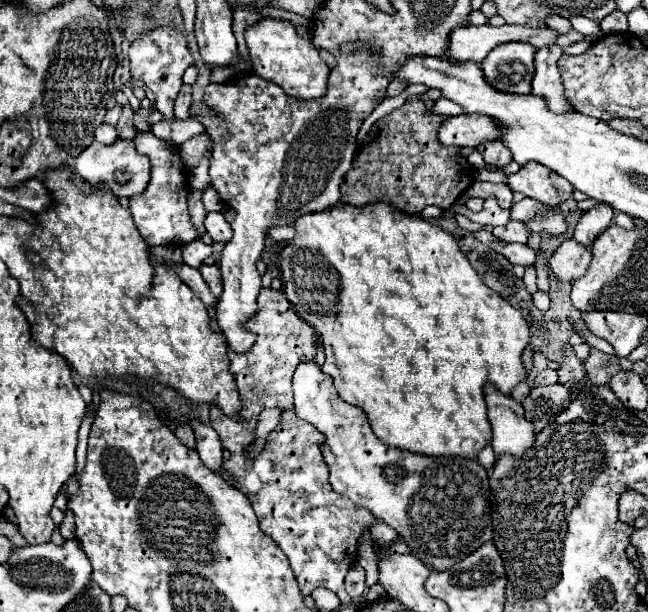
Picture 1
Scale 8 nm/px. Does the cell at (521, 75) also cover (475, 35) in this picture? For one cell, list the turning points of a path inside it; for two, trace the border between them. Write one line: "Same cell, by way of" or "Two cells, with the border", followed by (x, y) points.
Two cells, with the border (481, 65), (484, 58), (493, 49), (496, 49), (497, 45), (500, 46), (500, 44), (525, 42), (532, 44), (537, 49)

